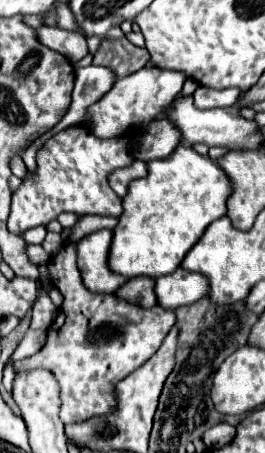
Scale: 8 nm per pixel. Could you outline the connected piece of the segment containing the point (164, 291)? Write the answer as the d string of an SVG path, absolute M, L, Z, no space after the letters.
M178 268L156 280L156 296L162 308L180 308L208 296L208 278L198 272Z

